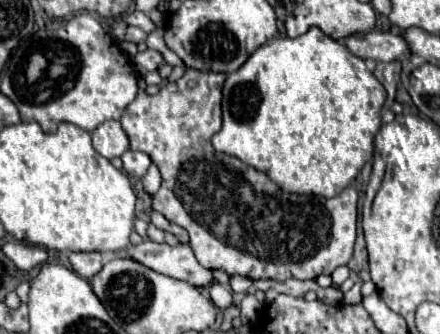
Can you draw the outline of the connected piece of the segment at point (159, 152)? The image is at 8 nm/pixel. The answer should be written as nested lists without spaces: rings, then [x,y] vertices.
[[[187,69],[187,73],[179,81],[163,85],[157,95],[147,95],[145,91],[139,91],[135,101],[131,105],[127,105],[127,109],[123,111],[121,125],[123,125],[129,141],[131,141],[131,149],[147,153],[151,157],[151,161],[159,167],[161,175],[163,175],[163,183],[161,183],[159,191],[153,195],[153,209],[157,209],[169,221],[181,225],[189,233],[189,245],[191,245],[197,261],[203,267],[211,269],[211,271],[213,269],[221,269],[227,275],[243,275],[243,277],[249,277],[249,279],[275,279],[275,281],[285,281],[285,279],[291,279],[291,277],[295,277],[295,279],[315,279],[321,273],[331,275],[339,265],[347,265],[351,255],[353,255],[355,229],[357,229],[357,191],[355,191],[355,187],[347,187],[341,195],[331,197],[331,199],[317,197],[317,195],[285,193],[265,173],[253,169],[251,165],[245,165],[237,157],[217,155],[213,145],[211,145],[211,137],[213,137],[215,131],[221,129],[221,87],[223,87],[223,81],[225,81],[223,73],[199,73],[197,69]]]

